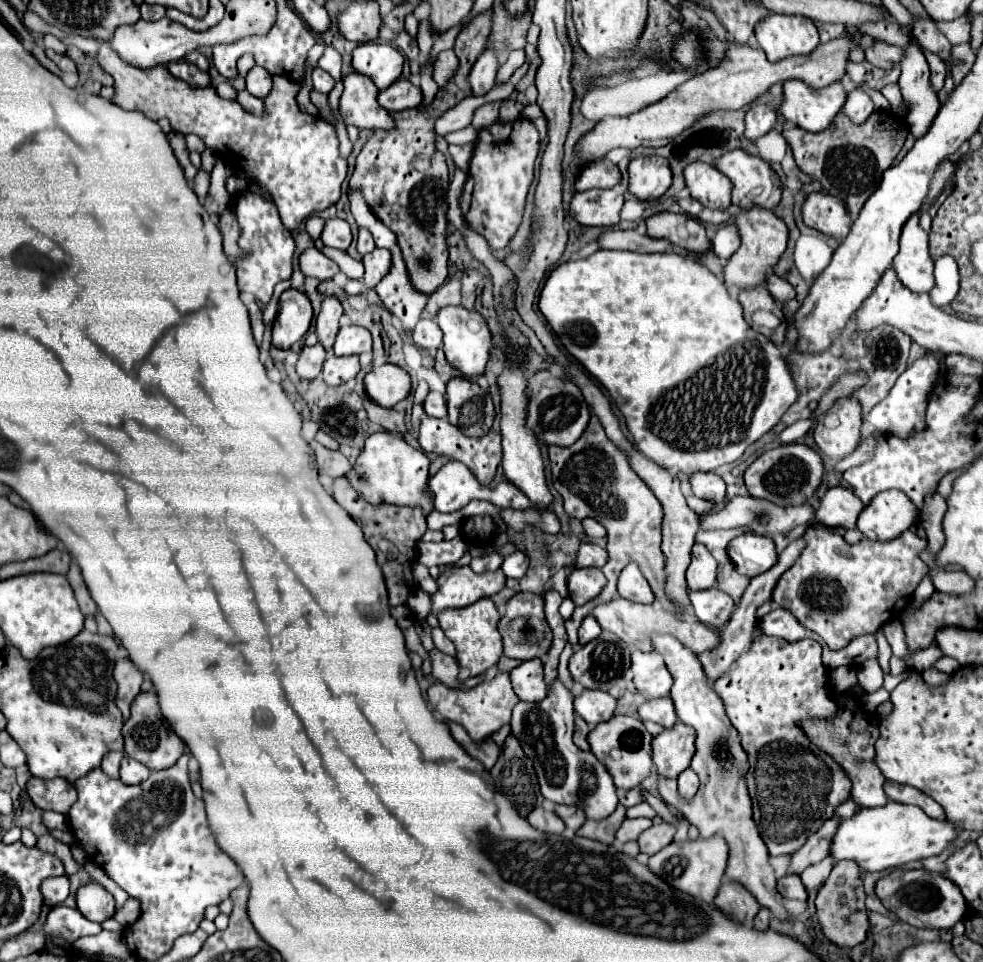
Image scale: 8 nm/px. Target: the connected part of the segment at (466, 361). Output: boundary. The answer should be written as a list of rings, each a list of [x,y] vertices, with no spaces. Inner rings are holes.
[[[445,306],[439,310],[435,320],[445,334],[443,352],[447,356],[447,362],[453,368],[457,368],[465,378],[483,376],[485,366],[491,358],[491,346],[493,346],[493,336],[491,336],[491,330],[489,330],[485,318],[479,312],[471,312],[463,306]]]

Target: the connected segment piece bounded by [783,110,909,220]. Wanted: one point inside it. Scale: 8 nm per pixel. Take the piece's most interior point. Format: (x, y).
(851, 172)

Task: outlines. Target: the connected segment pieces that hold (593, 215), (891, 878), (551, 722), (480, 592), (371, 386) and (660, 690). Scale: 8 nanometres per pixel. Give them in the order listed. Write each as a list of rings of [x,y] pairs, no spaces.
[[[617,190],[577,192],[569,202],[569,216],[585,226],[615,226],[623,202]]]
[[[893,870],[891,874],[883,876],[875,884],[875,894],[879,896],[881,904],[897,914],[901,922],[907,922],[915,928],[953,928],[967,912],[967,902],[959,888],[945,878],[943,874],[921,870]]]
[[[555,678],[549,694],[541,702],[519,702],[513,708],[511,732],[519,736],[525,756],[531,758],[541,794],[547,800],[555,804],[575,804],[585,810],[587,818],[607,818],[617,806],[615,784],[591,752],[583,752],[573,744],[573,714],[573,694]]]
[[[451,566],[437,580],[439,590],[431,596],[433,612],[437,614],[445,608],[463,608],[481,598],[489,598],[503,590],[505,580],[503,570],[475,574],[469,566]]]
[[[379,364],[365,376],[367,396],[385,408],[393,408],[397,402],[405,400],[411,390],[409,374],[397,364]]]
[[[633,650],[631,652],[631,670],[633,670],[633,684],[639,692],[647,694],[649,698],[669,696],[673,678],[659,652]]]

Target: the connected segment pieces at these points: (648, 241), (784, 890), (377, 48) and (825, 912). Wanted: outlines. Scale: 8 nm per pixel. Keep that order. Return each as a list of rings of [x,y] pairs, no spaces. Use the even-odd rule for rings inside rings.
[[[609,230],[597,238],[599,248],[605,250],[631,250],[631,252],[665,252],[667,240],[641,236],[635,230]]]
[[[787,874],[783,878],[777,880],[777,890],[783,898],[791,898],[791,900],[807,900],[807,892],[805,886],[801,882],[801,878],[797,874]]]
[[[359,44],[353,50],[353,68],[371,78],[379,90],[385,90],[401,76],[403,56],[397,48],[387,44]]]
[[[841,860],[833,864],[833,870],[825,884],[817,892],[817,916],[823,926],[825,936],[839,944],[839,946],[857,946],[865,940],[867,930],[869,930],[869,920],[867,920],[867,908],[865,908],[865,892],[863,892],[863,882],[861,882],[861,868],[853,860]]]

